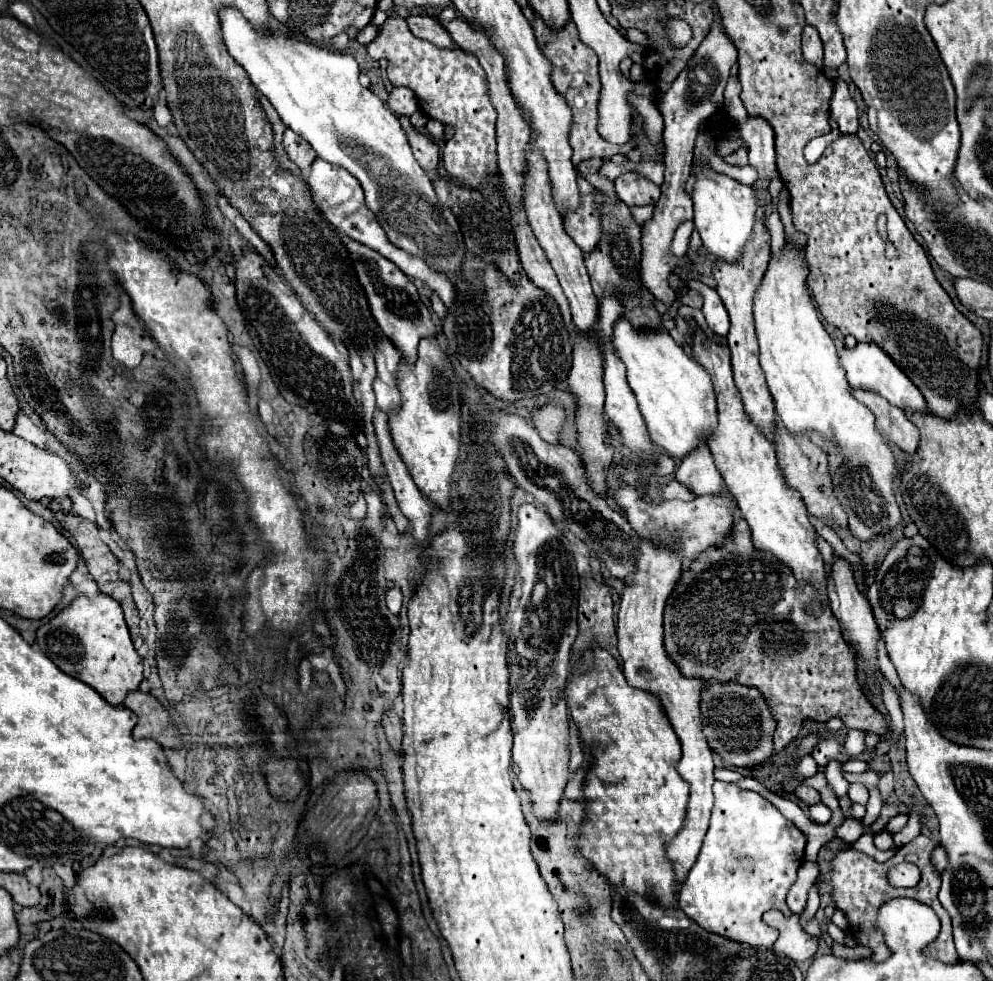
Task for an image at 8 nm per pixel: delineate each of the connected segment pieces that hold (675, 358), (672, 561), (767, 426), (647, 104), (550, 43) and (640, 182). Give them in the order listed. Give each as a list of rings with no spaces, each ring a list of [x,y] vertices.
[[[619,319],[613,325],[613,343],[627,367],[629,387],[637,397],[651,439],[679,461],[699,445],[707,445],[717,429],[717,401],[709,373],[695,359],[687,357],[667,331],[639,333]]]
[[[643,539],[639,543],[639,551],[641,551],[639,565],[633,577],[625,583],[625,591],[621,597],[621,609],[619,609],[619,621],[617,621],[617,637],[619,637],[617,649],[621,653],[623,673],[629,685],[649,691],[661,701],[661,707],[675,735],[681,741],[683,757],[677,763],[677,773],[691,785],[691,797],[687,805],[687,821],[681,827],[675,841],[669,843],[667,855],[675,865],[677,881],[685,881],[689,869],[697,861],[699,849],[703,845],[703,837],[709,827],[709,813],[713,807],[713,793],[711,793],[711,785],[715,781],[713,755],[703,737],[701,715],[699,715],[699,691],[703,687],[703,681],[697,677],[685,677],[675,665],[675,661],[667,657],[667,651],[663,645],[663,611],[667,605],[667,597],[671,597],[671,589],[675,587],[675,581],[681,575],[681,561],[679,557],[675,557],[675,553],[667,549],[659,549]]]
[[[761,221],[755,223],[755,233],[745,247],[745,255],[739,263],[725,263],[717,261],[715,265],[715,279],[717,279],[717,293],[729,313],[731,319],[731,329],[727,335],[729,349],[731,349],[731,365],[733,365],[733,379],[735,385],[741,393],[741,401],[745,405],[747,417],[753,421],[753,425],[771,441],[775,443],[775,429],[777,429],[777,417],[773,409],[773,399],[767,389],[763,371],[759,367],[759,345],[757,345],[757,335],[755,335],[755,325],[753,325],[753,297],[763,281],[763,275],[767,271],[771,259],[769,251],[769,231]]]
[[[631,93],[629,101],[635,107],[635,111],[641,115],[641,119],[643,119],[643,131],[647,133],[647,137],[655,145],[659,145],[661,143],[661,135],[663,135],[663,117],[657,111],[657,107],[651,105],[653,101],[647,99],[647,97],[643,97],[643,95],[635,95],[635,93]]]
[[[535,17],[533,21],[533,29],[537,35],[537,43],[539,49],[543,51],[543,55],[551,61],[553,71],[551,71],[551,81],[553,87],[557,89],[557,93],[561,97],[565,97],[569,109],[573,111],[573,123],[571,123],[571,131],[569,131],[569,145],[573,147],[573,165],[579,165],[585,159],[593,159],[593,157],[601,157],[601,159],[611,159],[613,155],[625,155],[629,151],[633,151],[637,147],[637,127],[633,125],[631,129],[631,139],[623,145],[613,145],[607,139],[603,139],[597,131],[597,121],[599,121],[599,97],[601,91],[601,81],[599,77],[599,59],[595,55],[595,51],[591,47],[587,47],[579,35],[577,35],[577,27],[573,21],[569,21],[563,29],[559,31],[549,31],[549,27]]]
[[[627,171],[623,177],[617,177],[615,191],[627,205],[651,205],[657,203],[661,195],[661,189],[653,181],[635,171]]]

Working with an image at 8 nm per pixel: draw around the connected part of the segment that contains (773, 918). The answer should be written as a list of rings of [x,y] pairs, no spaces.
[[[769,911],[765,913],[765,923],[769,923],[771,927],[779,929],[779,939],[775,941],[775,949],[783,951],[787,957],[791,957],[791,961],[795,963],[803,963],[807,959],[811,959],[817,951],[817,939],[805,935],[805,945],[801,939],[801,925],[799,925],[799,916],[792,914],[789,919],[783,919],[783,915],[779,911]]]

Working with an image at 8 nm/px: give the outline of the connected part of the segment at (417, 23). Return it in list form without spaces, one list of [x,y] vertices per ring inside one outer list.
[[[415,15],[415,17],[407,17],[407,25],[411,29],[411,33],[419,39],[425,39],[437,47],[447,47],[447,49],[455,49],[455,41],[451,41],[451,35],[447,33],[447,29],[443,29],[441,23],[437,23],[433,17],[429,15]]]

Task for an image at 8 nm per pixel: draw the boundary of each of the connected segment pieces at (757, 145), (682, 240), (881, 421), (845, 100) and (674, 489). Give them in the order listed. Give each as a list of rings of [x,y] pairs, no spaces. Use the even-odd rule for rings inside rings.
[[[747,119],[747,123],[741,125],[741,137],[749,147],[749,165],[757,169],[757,181],[753,183],[753,189],[763,193],[777,173],[773,129],[763,119]]]
[[[685,221],[677,227],[675,231],[675,237],[671,241],[671,247],[669,247],[669,253],[673,257],[683,257],[687,253],[687,245],[689,245],[689,237],[691,237],[691,231],[693,231],[693,221]]]
[[[857,389],[853,391],[853,395],[875,413],[877,429],[881,429],[881,433],[887,433],[887,439],[891,439],[905,453],[917,451],[919,429],[907,419],[907,415],[901,409],[889,405],[889,401],[879,397],[877,393]]]
[[[835,79],[835,93],[831,99],[831,117],[839,123],[841,133],[857,133],[859,128],[857,105],[851,99],[845,81],[841,79]]]
[[[671,481],[665,489],[663,489],[663,499],[683,499],[683,501],[691,501],[693,495],[677,481]]]

